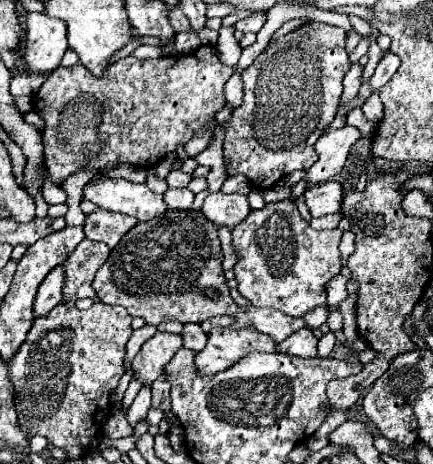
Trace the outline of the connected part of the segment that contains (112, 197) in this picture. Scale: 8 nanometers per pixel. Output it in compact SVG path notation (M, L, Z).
M89 180L83 188L83 198L103 210L129 214L139 222L157 218L167 210L161 194L151 192L145 184L133 184L127 180Z

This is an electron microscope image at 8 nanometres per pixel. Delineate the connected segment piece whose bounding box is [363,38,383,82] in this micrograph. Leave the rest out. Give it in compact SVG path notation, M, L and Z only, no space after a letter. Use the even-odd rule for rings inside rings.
M371 38L371 46L369 46L369 62L365 66L365 72L363 72L363 82L367 82L371 76L373 76L373 70L377 66L377 62L381 60L383 56L383 50L377 46L377 40Z

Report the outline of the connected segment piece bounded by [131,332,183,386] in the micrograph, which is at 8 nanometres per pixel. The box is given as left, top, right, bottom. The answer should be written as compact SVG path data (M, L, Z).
M157 332L151 340L143 344L143 348L137 352L137 356L131 362L133 378L137 378L143 386L153 384L169 364L169 360L175 356L175 352L181 348L181 336Z

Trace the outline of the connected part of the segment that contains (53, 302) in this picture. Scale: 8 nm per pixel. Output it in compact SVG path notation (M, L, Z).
M61 264L53 268L47 278L41 282L37 298L35 298L35 318L47 316L51 308L55 308L61 302L61 290L63 290L63 268Z

